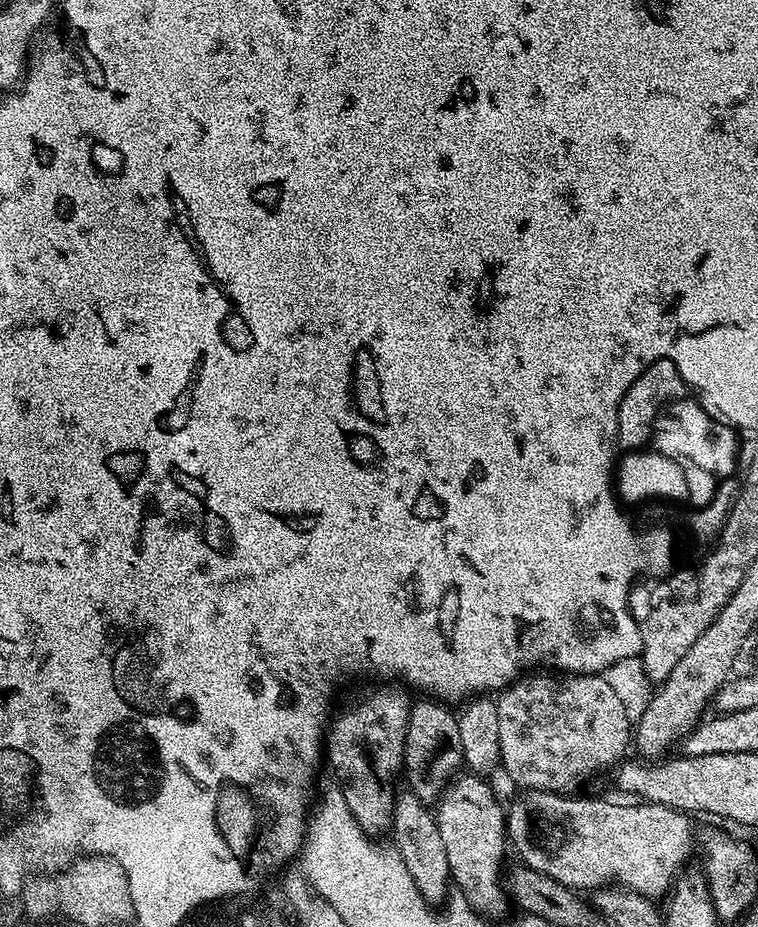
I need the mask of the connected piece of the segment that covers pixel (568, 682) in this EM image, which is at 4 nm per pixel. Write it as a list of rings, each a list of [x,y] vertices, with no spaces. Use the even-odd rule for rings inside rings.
[[[552,674],[556,676],[524,676],[512,681],[499,693],[498,742],[502,742],[500,763],[520,790],[533,792],[559,792],[576,794],[587,780],[599,772],[615,769],[625,759],[624,751],[630,748],[634,728],[629,723],[622,701],[614,694],[603,674],[577,676],[575,674]]]

